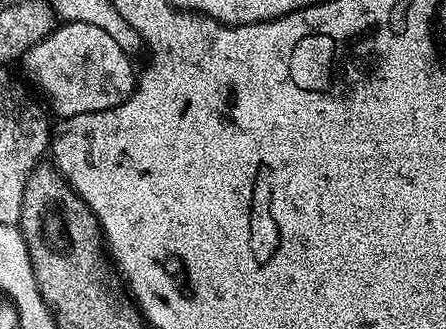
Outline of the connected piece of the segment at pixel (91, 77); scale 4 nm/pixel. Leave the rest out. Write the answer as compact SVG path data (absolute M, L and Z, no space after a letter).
M76 21L59 24L20 61L30 76L29 84L50 96L49 108L52 113L54 108L58 119L99 113L125 103L134 94L136 84L136 69L130 63L131 58L107 32Z

